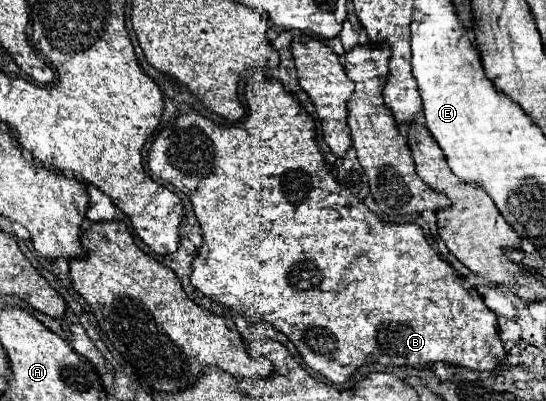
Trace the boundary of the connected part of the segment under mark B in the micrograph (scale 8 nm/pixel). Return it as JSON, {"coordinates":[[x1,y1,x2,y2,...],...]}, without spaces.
{"coordinates":[[264,79,252,85,246,85,246,105,250,107,250,117,240,127,218,125,208,121,196,111,186,111,184,115,172,119,156,135,150,147,150,155,148,155,150,171,190,199,204,235,204,245,198,249,198,255,192,261,192,269,194,269,190,275,192,285,198,291,202,291,204,297,220,303,224,309,230,309,248,321,254,321,254,319,268,321,274,329,284,333,296,345,296,349,300,351,308,367,324,375,334,385,344,385,366,363,380,363,380,365,392,365,392,367,418,367,418,369,430,369,434,363,446,363,446,365,460,365,476,371,494,371,500,365,500,361,506,359,506,351,498,333,496,313,484,305,482,297,476,291,472,293,464,277,460,277,446,261,442,261,434,253,422,229,414,223,392,225,378,219,362,201,358,201,346,187,342,187,330,175,330,171,324,165,324,157,316,145,314,121,282,89,282,85,276,79]]}

